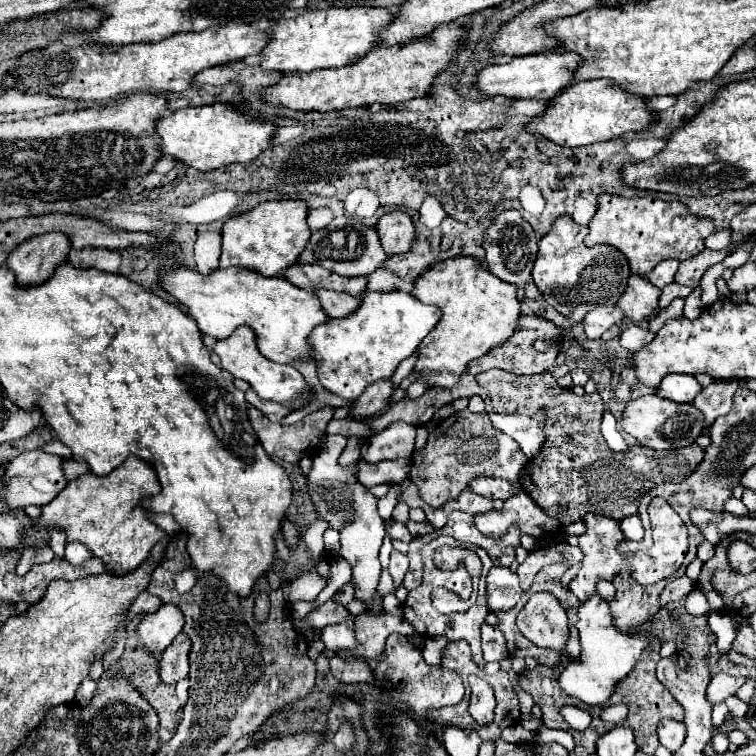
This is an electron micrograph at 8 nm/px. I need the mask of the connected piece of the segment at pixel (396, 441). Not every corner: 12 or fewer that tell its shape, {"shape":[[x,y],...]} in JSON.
{"shape":[[394,421],[362,447],[362,459],[410,459],[416,425]]}

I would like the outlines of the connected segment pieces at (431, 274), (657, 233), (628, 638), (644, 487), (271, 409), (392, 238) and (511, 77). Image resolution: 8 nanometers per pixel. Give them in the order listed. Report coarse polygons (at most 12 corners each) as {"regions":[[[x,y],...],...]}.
{"regions":[[[472,257],[436,263],[412,295],[442,309],[414,371],[454,387],[514,335],[516,287]],[[598,195],[584,239],[648,275],[704,251],[712,219],[682,201]],[[594,591],[578,609],[582,653],[560,687],[586,705],[606,705],[662,637],[650,621],[620,633]],[[550,373],[476,377],[502,415],[546,409],[520,485],[544,511],[624,519],[704,449],[612,451],[602,397]],[[252,389],[246,391],[246,401],[280,423],[292,409],[274,401],[260,399]],[[406,211],[380,217],[376,231],[388,255],[410,251],[414,223]],[[542,51],[496,63],[476,87],[554,99],[574,83],[578,53]]]}

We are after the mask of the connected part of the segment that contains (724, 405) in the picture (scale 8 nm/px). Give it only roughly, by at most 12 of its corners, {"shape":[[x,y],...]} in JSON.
{"shape":[[714,381],[692,405],[708,431],[730,411],[738,381]]}

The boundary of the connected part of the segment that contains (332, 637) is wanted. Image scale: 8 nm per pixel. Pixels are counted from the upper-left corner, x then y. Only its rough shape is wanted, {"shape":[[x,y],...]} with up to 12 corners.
{"shape":[[354,621],[324,627],[320,639],[326,649],[354,647]]}

